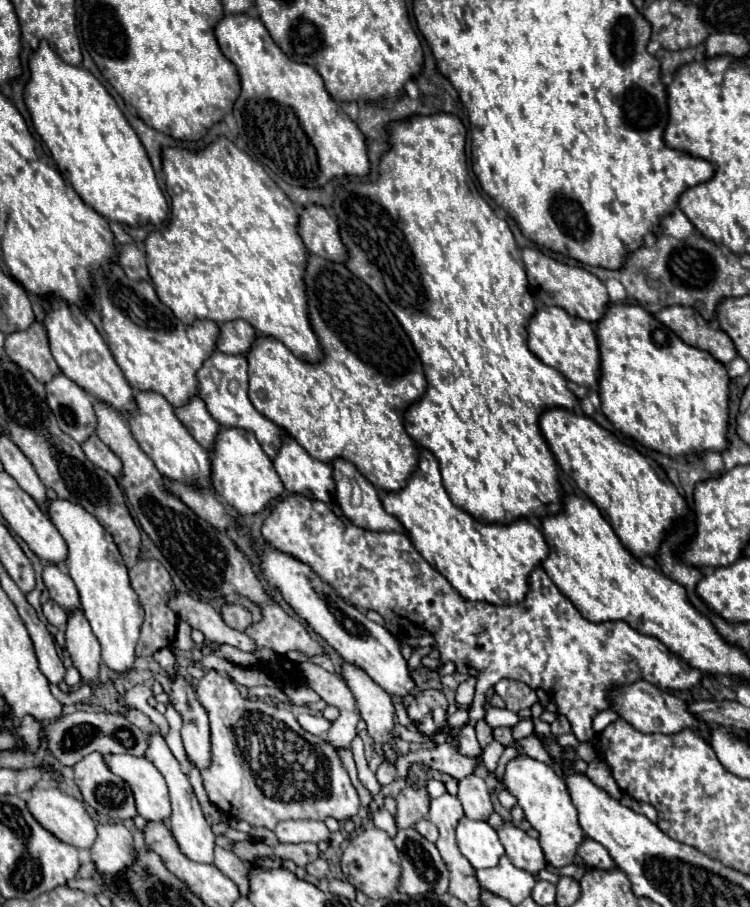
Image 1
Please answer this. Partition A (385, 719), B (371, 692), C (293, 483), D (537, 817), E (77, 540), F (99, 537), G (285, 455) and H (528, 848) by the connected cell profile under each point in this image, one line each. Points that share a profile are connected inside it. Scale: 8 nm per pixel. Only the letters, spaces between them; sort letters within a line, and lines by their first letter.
A B
C G
D
E F
H

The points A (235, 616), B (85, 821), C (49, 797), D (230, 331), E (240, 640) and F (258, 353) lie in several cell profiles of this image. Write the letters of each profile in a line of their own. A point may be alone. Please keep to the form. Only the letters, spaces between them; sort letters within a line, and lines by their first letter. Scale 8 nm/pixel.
A
B C
D
E
F

